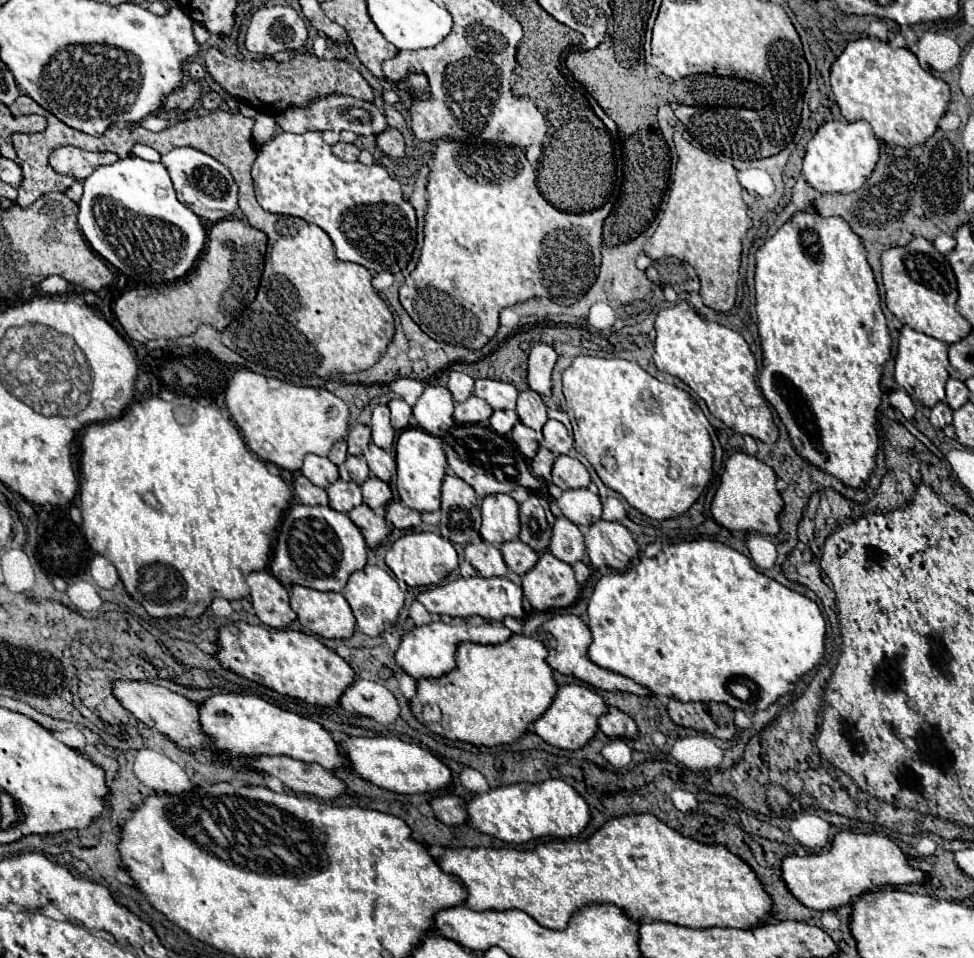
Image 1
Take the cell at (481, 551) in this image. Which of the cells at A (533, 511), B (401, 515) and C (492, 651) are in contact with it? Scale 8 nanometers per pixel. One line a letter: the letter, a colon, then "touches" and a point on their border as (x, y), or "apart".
A: apart
B: apart
C: apart

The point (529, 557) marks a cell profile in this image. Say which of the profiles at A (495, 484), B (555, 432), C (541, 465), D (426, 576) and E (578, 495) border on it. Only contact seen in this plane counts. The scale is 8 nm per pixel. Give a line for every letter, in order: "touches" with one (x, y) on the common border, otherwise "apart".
A: apart
B: apart
C: apart
D: apart
E: apart

